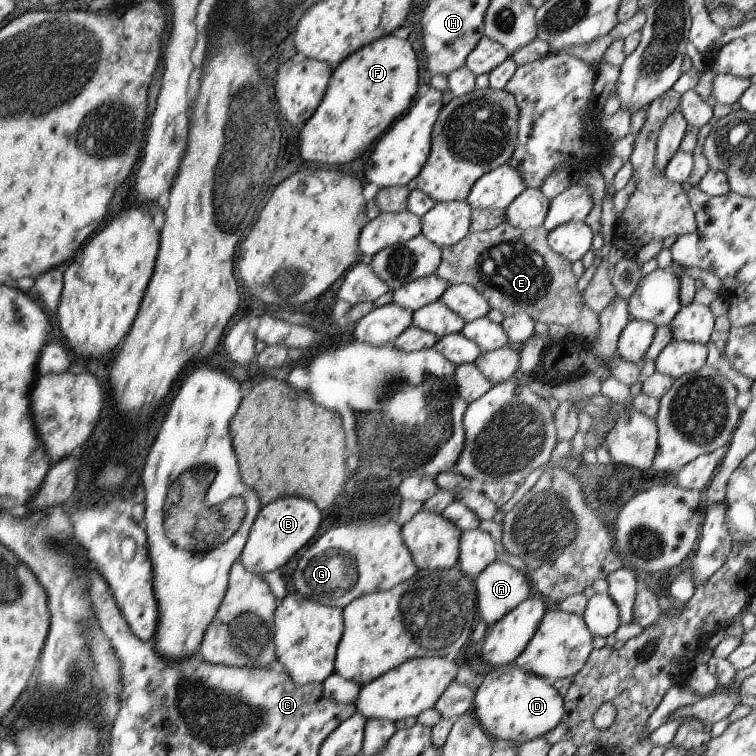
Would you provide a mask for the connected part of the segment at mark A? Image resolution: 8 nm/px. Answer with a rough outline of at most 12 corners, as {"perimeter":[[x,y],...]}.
{"perimeter":[[496,560],[474,578],[488,627],[530,596],[531,582]]}

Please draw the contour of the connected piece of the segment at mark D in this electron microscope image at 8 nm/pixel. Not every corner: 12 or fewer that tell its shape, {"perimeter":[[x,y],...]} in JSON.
{"perimeter":[[514,663],[480,679],[472,711],[493,739],[543,737],[562,696]]}

